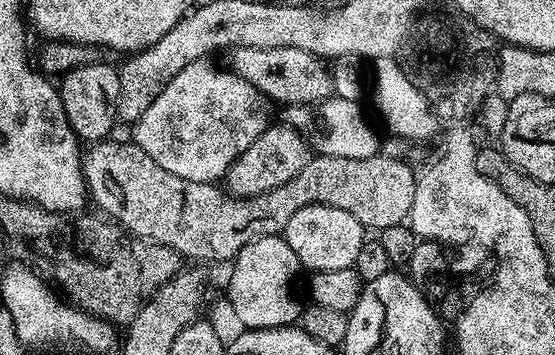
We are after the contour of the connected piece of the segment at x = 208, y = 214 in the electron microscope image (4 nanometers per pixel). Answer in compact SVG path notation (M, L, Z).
M99 142L88 147L91 149L86 149L83 158L83 177L87 183L90 203L96 204L101 211L108 212L111 215L108 217L131 235L141 236L144 240L152 240L154 244L169 246L191 262L199 262L195 260L234 261L235 255L249 242L262 236L282 234L289 218L293 218L297 210L314 204L337 206L337 210L345 210L353 214L353 218L357 218L357 222L361 222L367 230L371 228L382 230L389 226L397 226L404 223L411 215L417 172L414 172L405 161L394 160L386 154L360 160L329 158L315 154L305 166L305 170L301 170L297 178L289 178L285 186L277 186L277 190L269 190L265 194L236 198L224 191L218 183L186 181L185 178L179 178L176 174L163 170L145 150L139 148L134 142L111 143Z

